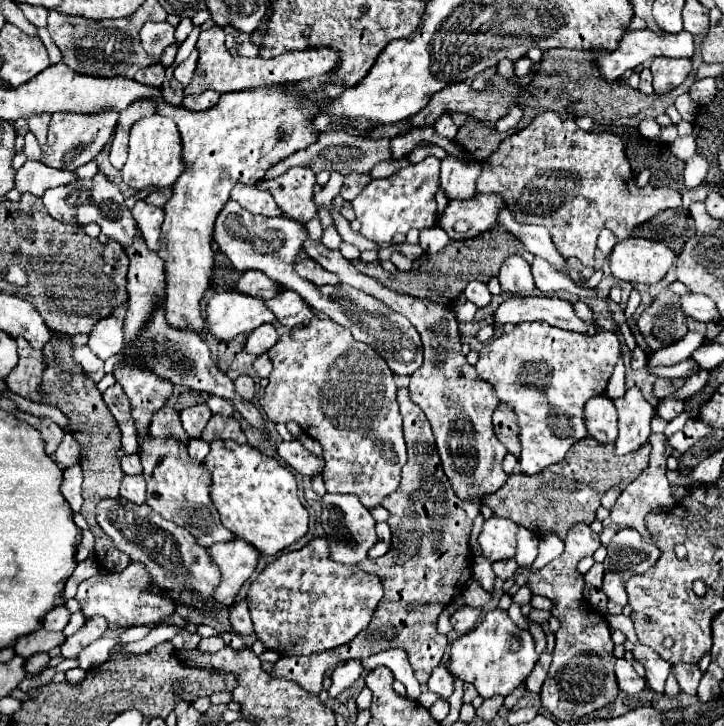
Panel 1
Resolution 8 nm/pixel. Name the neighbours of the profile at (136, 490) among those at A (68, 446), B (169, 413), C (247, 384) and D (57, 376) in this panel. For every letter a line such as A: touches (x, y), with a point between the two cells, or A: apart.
A: apart
B: apart
C: apart
D: touches (119, 485)

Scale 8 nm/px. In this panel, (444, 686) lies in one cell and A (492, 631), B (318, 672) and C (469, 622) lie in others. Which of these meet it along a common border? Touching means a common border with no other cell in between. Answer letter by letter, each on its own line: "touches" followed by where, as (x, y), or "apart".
A: touches (449, 671)
B: touches (431, 672)
C: apart

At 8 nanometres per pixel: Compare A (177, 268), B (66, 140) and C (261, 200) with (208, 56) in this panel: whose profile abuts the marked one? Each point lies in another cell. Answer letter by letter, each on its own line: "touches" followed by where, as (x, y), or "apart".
A: touches (259, 86)
B: apart
C: apart

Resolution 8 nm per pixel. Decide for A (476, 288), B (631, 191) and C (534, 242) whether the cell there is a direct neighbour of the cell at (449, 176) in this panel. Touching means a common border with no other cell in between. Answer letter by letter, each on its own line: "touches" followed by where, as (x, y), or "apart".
A: apart
B: touches (478, 177)
C: apart

